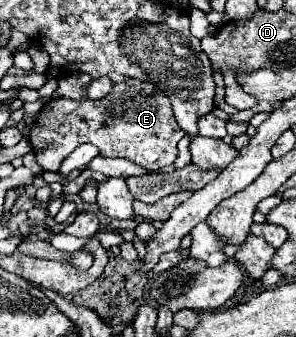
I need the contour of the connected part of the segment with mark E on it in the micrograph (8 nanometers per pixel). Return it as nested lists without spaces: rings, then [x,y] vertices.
[[[129,79],[115,83],[111,93],[99,101],[51,99],[43,105],[29,131],[37,163],[43,171],[59,171],[63,159],[83,143],[93,143],[101,157],[123,157],[149,171],[161,171],[177,159],[177,143],[183,131],[175,125],[171,101],[151,83]]]

